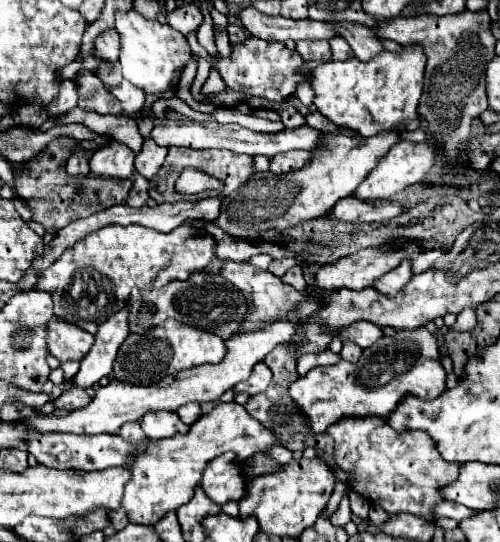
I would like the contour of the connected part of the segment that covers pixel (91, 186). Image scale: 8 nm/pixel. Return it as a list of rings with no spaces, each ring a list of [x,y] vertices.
[[[56,139],[48,143],[48,147],[30,159],[28,165],[16,177],[16,193],[28,201],[34,213],[34,221],[42,223],[46,231],[58,231],[66,227],[70,221],[90,217],[94,211],[104,211],[116,203],[124,203],[128,199],[132,181],[130,179],[86,179],[86,177],[70,177],[64,169],[66,159],[70,157],[70,147],[76,141],[72,139]]]

